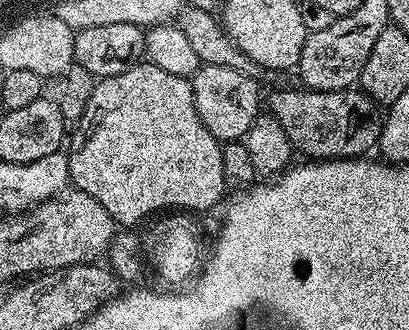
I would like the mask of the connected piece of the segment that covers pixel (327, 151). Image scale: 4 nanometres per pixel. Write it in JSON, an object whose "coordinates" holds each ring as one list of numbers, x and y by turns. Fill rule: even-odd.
{"coordinates":[[362,88,346,90,275,90,266,95,265,106,277,124,285,128,292,151,303,153,307,160,358,158,374,151,383,127,380,107]]}

